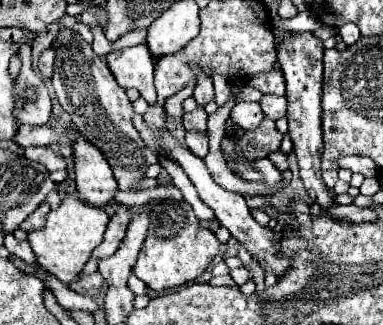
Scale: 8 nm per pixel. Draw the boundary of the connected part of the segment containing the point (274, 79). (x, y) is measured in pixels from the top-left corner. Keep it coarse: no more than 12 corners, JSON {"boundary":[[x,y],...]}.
{"boundary":[[280,68],[254,76],[248,84],[262,94],[286,92]]}

